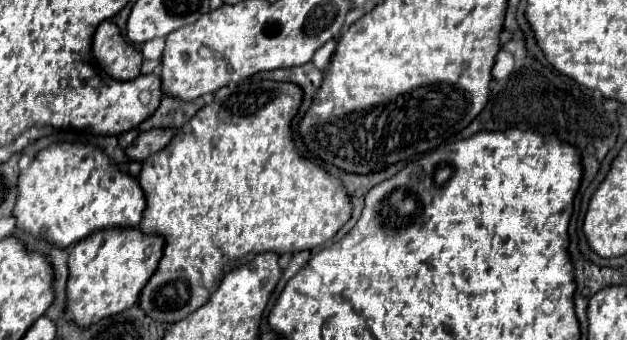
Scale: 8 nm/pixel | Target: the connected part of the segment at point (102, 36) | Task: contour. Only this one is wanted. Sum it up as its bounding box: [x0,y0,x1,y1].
[92,21,142,81]

